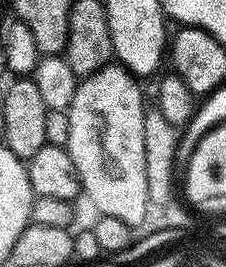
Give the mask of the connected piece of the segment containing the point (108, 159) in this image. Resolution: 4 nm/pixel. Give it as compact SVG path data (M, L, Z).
M121 65L102 67L97 73L79 79L79 88L73 93L73 101L67 106L69 135L68 153L77 165L82 194L96 207L99 215L117 217L132 229L147 215L149 200L145 181L145 106L140 80Z

